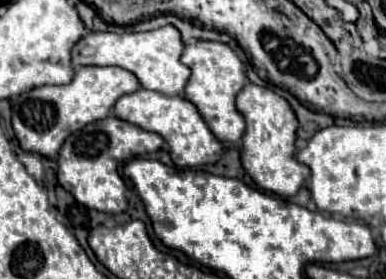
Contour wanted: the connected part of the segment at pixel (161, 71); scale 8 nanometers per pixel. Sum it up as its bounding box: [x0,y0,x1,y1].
[72,24,190,96]

